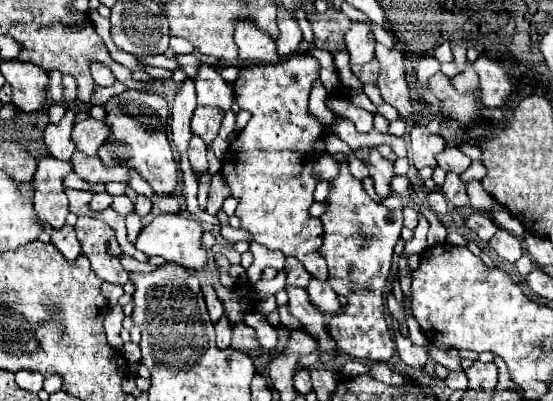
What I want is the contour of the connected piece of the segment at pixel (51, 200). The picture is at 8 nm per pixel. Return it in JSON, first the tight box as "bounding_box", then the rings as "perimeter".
{"bounding_box":[35,155,73,229],"perimeter":[[[49,155],[41,157],[35,173],[35,211],[41,221],[49,223],[53,229],[63,227],[69,213],[67,195],[63,187],[63,177],[71,173],[73,167],[67,161],[53,159]]]}

